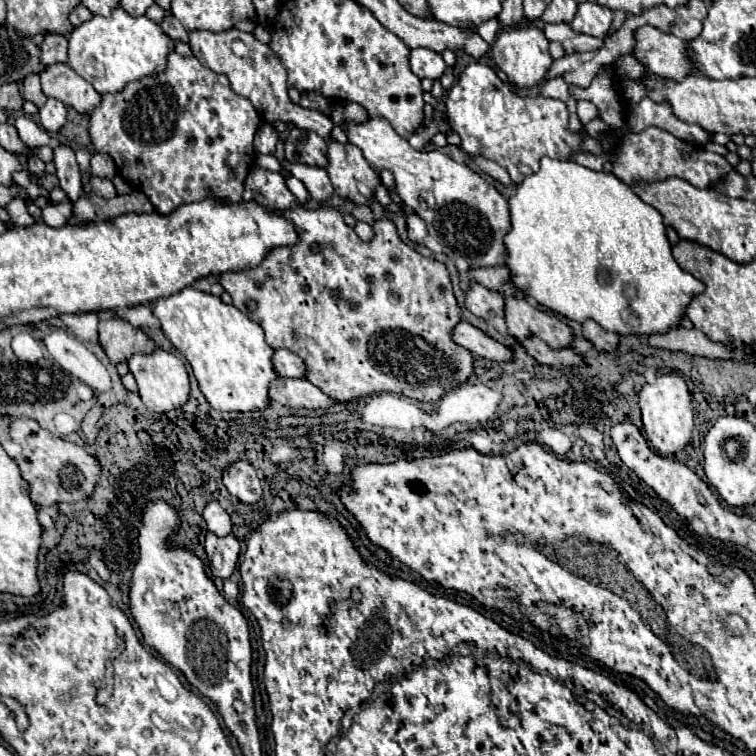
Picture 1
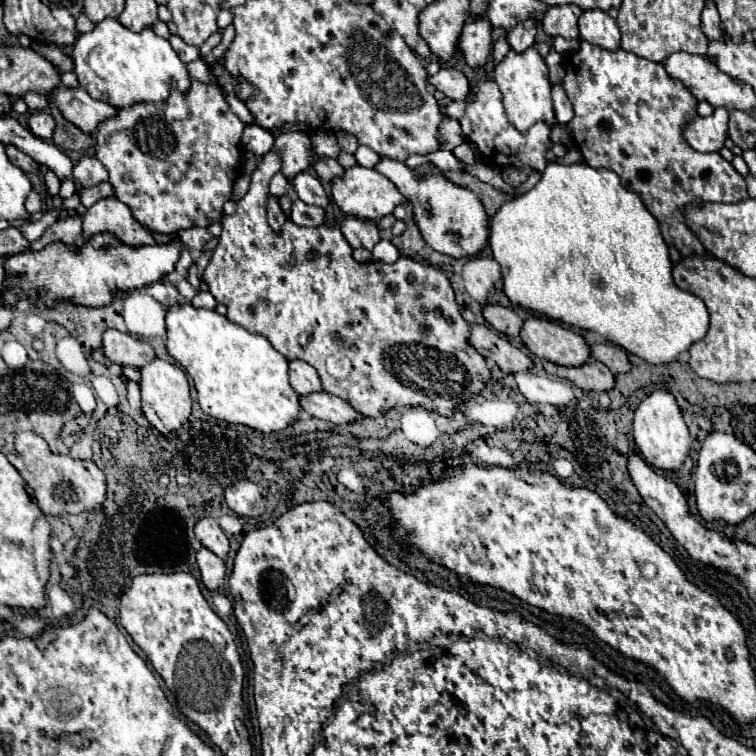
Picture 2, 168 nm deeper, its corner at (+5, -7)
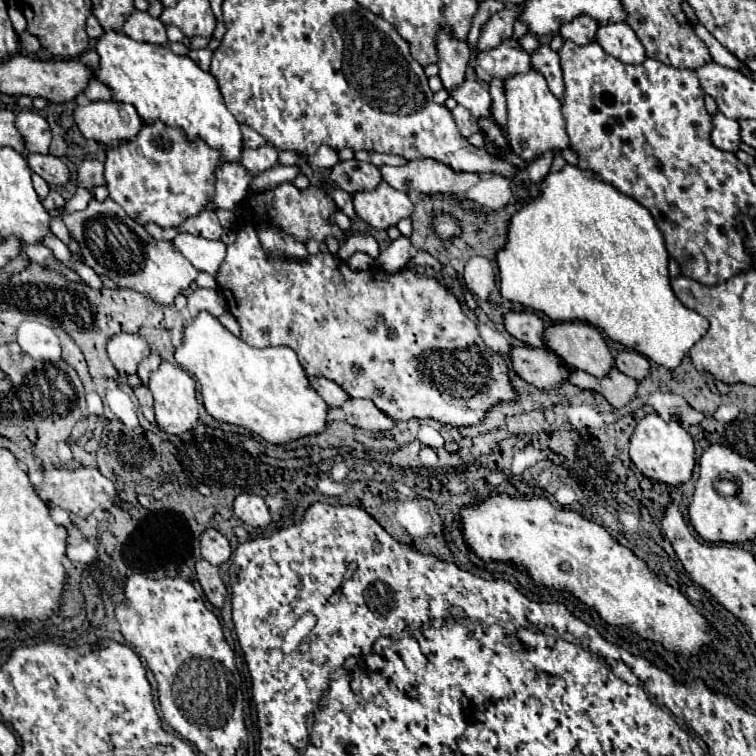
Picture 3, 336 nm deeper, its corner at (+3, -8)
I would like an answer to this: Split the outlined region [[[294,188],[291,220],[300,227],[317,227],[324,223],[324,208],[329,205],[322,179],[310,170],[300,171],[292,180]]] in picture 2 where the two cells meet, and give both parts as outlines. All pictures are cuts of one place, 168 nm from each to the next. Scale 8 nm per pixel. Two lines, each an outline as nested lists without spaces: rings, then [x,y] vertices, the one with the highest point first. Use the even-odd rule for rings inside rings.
[[[310,170],[300,171],[292,180],[294,196],[307,205],[325,208],[329,205],[327,191],[323,187],[322,179]]]
[[[292,197],[293,204],[291,205],[291,220],[298,223],[300,227],[317,227],[324,223],[324,208],[315,205],[307,205],[301,199]]]

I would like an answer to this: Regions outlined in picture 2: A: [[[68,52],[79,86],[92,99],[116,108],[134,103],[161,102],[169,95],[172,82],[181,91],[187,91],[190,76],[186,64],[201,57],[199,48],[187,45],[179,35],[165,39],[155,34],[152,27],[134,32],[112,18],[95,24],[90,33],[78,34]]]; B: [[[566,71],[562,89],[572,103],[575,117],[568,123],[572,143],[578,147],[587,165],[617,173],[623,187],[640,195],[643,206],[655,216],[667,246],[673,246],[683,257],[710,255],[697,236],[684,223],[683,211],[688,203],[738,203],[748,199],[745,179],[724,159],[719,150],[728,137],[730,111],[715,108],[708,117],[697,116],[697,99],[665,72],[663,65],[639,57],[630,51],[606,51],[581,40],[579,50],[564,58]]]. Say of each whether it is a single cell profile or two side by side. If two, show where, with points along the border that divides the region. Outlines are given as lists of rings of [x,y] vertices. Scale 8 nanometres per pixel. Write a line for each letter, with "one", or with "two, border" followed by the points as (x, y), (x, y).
A: two, border (168, 39), (168, 43), (176, 55), (185, 64)
B: two, border (696, 116), (689, 118), (682, 125), (681, 136), (696, 150), (701, 152), (718, 152)

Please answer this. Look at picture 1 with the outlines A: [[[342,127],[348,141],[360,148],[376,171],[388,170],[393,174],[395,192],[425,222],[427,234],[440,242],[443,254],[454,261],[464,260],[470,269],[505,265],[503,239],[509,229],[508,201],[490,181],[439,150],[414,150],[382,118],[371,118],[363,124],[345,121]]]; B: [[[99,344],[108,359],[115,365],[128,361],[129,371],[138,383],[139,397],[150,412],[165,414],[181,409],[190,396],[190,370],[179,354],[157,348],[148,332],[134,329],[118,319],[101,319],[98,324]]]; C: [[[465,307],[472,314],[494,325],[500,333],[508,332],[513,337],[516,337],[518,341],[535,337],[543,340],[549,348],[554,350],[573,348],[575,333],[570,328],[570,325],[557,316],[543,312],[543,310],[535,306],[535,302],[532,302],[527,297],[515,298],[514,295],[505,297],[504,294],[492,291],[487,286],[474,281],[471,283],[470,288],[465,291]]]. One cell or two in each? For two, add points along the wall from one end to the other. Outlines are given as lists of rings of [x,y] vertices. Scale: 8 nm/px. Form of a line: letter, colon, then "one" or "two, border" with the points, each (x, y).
A: one
B: two, border (157, 348), (147, 354), (135, 353), (127, 360)
C: two, border (505, 297), (504, 322), (507, 331)

